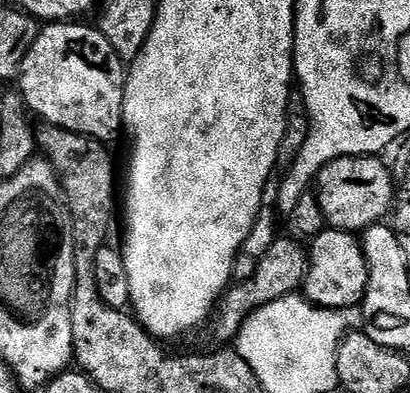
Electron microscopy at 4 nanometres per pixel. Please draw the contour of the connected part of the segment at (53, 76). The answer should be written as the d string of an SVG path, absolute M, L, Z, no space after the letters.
M62 21L42 26L35 45L21 63L19 90L25 106L50 127L58 127L89 139L110 141L123 131L123 97L125 96L126 64L115 53L111 41L103 37L96 26L88 27L85 21Z

